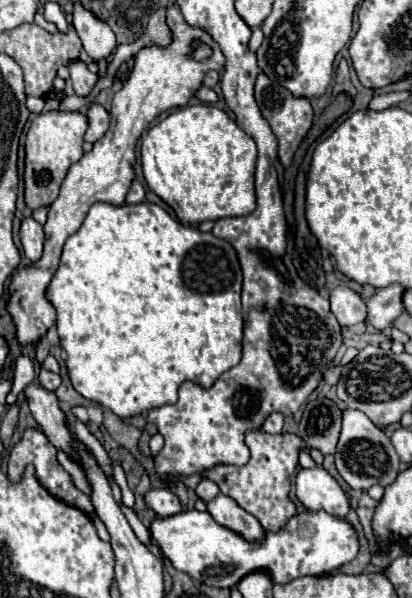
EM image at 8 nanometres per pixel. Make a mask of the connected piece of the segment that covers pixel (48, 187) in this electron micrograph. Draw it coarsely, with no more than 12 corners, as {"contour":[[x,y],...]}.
{"contour":[[57,108],[25,140],[25,204],[55,202],[87,116]]}

